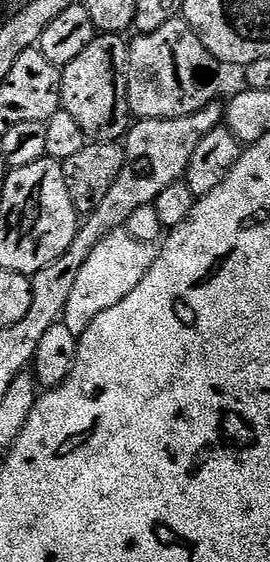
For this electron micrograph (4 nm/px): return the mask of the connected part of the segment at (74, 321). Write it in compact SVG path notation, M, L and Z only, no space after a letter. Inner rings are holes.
M125 229L115 230L107 234L92 248L88 260L84 260L84 268L80 268L80 276L76 276L76 285L72 288L72 296L68 296L64 321L68 332L81 336L92 324L100 312L108 312L108 308L116 308L128 292L132 292L148 276L148 268L156 260L159 247L153 242L136 240Z

